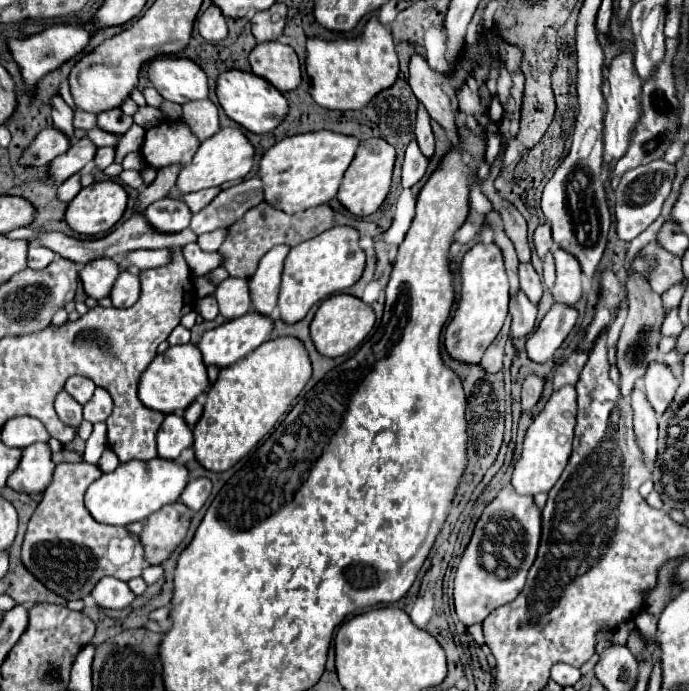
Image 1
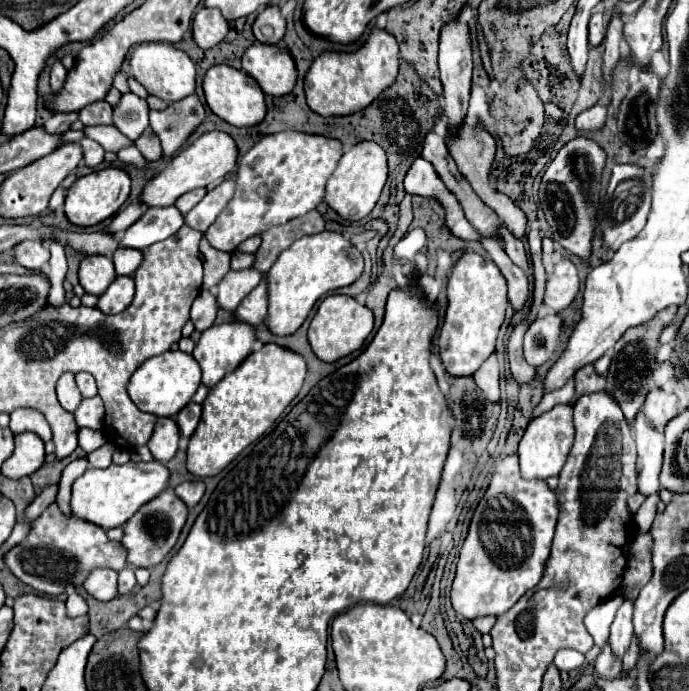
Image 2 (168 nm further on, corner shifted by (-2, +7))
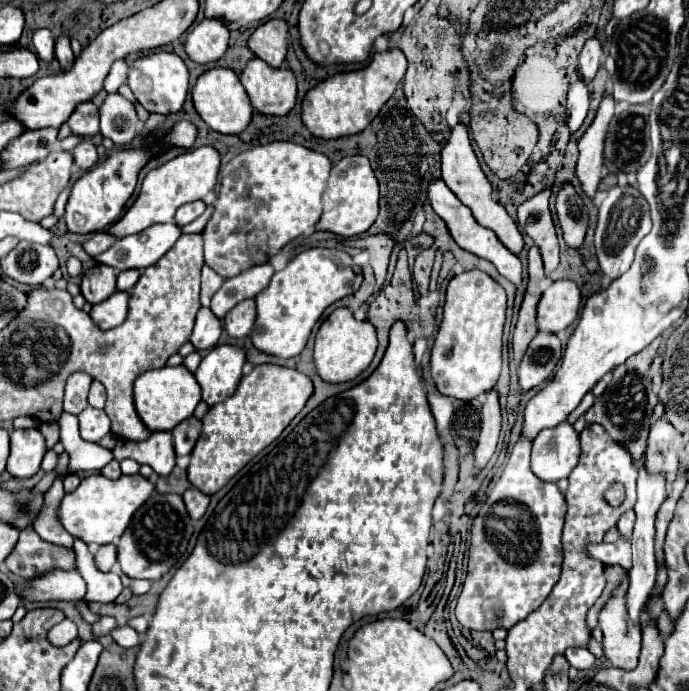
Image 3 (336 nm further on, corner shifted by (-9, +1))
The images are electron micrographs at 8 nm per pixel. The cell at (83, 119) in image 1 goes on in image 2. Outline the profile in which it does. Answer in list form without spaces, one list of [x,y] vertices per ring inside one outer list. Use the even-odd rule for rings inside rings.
[[[67,112],[67,114],[53,114],[49,120],[43,122],[43,130],[49,134],[61,134],[67,132],[69,126],[77,120],[77,112]]]

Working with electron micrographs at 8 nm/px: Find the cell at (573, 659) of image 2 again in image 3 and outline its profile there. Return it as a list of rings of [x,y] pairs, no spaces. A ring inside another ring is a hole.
[[[568,648],[564,656],[570,662],[570,666],[574,666],[576,670],[588,670],[596,660],[586,648]]]

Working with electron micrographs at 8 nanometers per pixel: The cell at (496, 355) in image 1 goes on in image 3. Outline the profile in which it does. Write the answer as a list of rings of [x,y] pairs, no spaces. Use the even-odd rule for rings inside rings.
[[[492,388],[486,392],[486,404],[482,408],[482,432],[480,432],[478,446],[476,446],[478,470],[482,470],[492,458],[498,436],[500,436],[500,428],[502,428],[502,410],[498,402],[498,390]]]

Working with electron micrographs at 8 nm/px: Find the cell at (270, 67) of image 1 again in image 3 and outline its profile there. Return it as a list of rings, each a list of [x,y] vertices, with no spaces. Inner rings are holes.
[[[252,58],[246,64],[240,80],[256,112],[286,116],[296,104],[298,86],[292,70],[288,68],[274,70],[260,58]]]

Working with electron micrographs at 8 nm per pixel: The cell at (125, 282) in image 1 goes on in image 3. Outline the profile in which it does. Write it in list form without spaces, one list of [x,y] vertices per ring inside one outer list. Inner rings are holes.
[[[114,292],[108,300],[96,304],[90,312],[92,320],[102,328],[102,330],[108,330],[108,328],[114,328],[118,324],[122,324],[126,320],[126,314],[128,314],[128,300],[130,300],[130,294],[128,292]]]

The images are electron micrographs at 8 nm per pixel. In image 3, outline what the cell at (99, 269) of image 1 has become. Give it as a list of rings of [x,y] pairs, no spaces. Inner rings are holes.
[[[96,264],[82,274],[82,296],[90,304],[100,304],[116,292],[116,270],[110,266]]]

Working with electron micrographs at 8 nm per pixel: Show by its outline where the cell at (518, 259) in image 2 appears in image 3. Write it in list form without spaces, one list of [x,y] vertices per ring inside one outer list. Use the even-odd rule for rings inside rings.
[[[458,122],[450,130],[450,138],[444,142],[444,148],[442,148],[442,180],[472,210],[472,214],[478,220],[478,224],[482,224],[484,228],[494,230],[496,236],[502,240],[502,244],[512,254],[518,256],[522,252],[522,248],[524,248],[524,236],[518,230],[518,224],[514,222],[514,218],[510,218],[510,214],[506,212],[506,208],[492,198],[492,186],[490,186],[488,178],[484,176],[484,172],[482,172],[482,168],[478,164],[478,158],[474,154],[472,142],[470,142],[468,126],[462,124],[462,122]]]

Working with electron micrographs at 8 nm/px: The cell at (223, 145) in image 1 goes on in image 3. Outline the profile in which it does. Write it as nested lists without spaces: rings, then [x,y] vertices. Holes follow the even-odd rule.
[[[200,146],[196,150],[188,150],[180,156],[176,156],[174,160],[162,164],[156,170],[150,170],[142,182],[140,194],[136,198],[136,202],[128,208],[128,212],[108,230],[118,236],[124,238],[128,234],[138,234],[144,228],[158,224],[158,222],[172,222],[176,210],[182,204],[194,202],[204,198],[208,192],[212,192],[218,186],[218,174],[220,174],[220,164],[222,164],[222,154],[214,148],[214,146]]]

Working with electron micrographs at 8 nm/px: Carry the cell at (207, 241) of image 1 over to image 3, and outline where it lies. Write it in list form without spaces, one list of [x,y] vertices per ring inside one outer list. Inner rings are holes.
[[[270,142],[234,156],[222,166],[218,200],[214,204],[216,212],[202,232],[206,264],[220,276],[232,278],[256,264],[268,262],[286,242],[312,230],[322,214],[322,194],[326,190],[330,170],[332,160],[326,154],[304,148],[296,142]]]

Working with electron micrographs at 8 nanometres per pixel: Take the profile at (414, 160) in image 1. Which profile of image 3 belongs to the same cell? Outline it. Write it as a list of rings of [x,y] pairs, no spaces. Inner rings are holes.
[[[434,178],[434,180],[428,184],[428,200],[430,200],[432,210],[446,222],[446,226],[448,226],[452,238],[456,240],[456,244],[458,244],[460,248],[464,248],[464,250],[468,250],[468,252],[472,252],[472,254],[476,254],[476,256],[480,256],[480,258],[492,262],[492,264],[498,268],[498,272],[500,272],[504,278],[508,278],[512,284],[518,286],[518,284],[522,282],[522,264],[520,264],[520,260],[518,260],[514,254],[510,254],[510,250],[506,250],[506,246],[502,246],[502,242],[498,240],[498,236],[496,236],[492,230],[486,230],[484,226],[478,226],[478,222],[474,222],[474,216],[470,214],[470,208],[464,206],[464,204],[454,196],[454,192],[452,192],[440,178]]]

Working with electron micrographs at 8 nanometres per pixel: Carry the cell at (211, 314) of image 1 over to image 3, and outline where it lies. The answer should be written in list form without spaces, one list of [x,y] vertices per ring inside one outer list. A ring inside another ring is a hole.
[[[200,308],[198,316],[196,316],[194,332],[190,336],[190,342],[196,346],[196,350],[202,352],[202,350],[214,348],[220,334],[222,334],[222,320],[218,316],[214,316],[212,310]]]

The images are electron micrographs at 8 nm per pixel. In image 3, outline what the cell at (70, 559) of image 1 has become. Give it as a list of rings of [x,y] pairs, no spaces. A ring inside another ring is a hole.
[[[30,526],[30,530],[20,532],[20,540],[18,540],[16,548],[10,552],[10,556],[6,558],[4,568],[12,574],[18,574],[18,576],[30,580],[30,578],[40,578],[42,574],[48,574],[50,570],[56,570],[56,568],[58,570],[74,570],[76,568],[76,554],[74,554],[74,550],[70,550],[66,546],[58,546],[58,544],[42,540],[36,534],[36,530]]]

